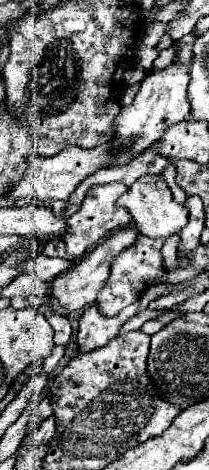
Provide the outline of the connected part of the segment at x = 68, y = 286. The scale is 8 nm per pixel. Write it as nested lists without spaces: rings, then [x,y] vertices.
[[[129,226],[129,228],[123,228],[123,230],[117,230],[113,232],[103,244],[99,244],[91,254],[87,254],[79,264],[75,264],[75,268],[71,268],[69,272],[63,272],[59,274],[53,282],[51,282],[51,294],[53,298],[61,304],[61,308],[65,308],[67,312],[73,312],[73,310],[81,310],[81,308],[87,308],[87,306],[93,306],[99,290],[103,288],[107,276],[109,276],[109,266],[113,262],[113,258],[123,252],[125,248],[129,248],[135,238],[137,238],[137,228],[135,226]]]

